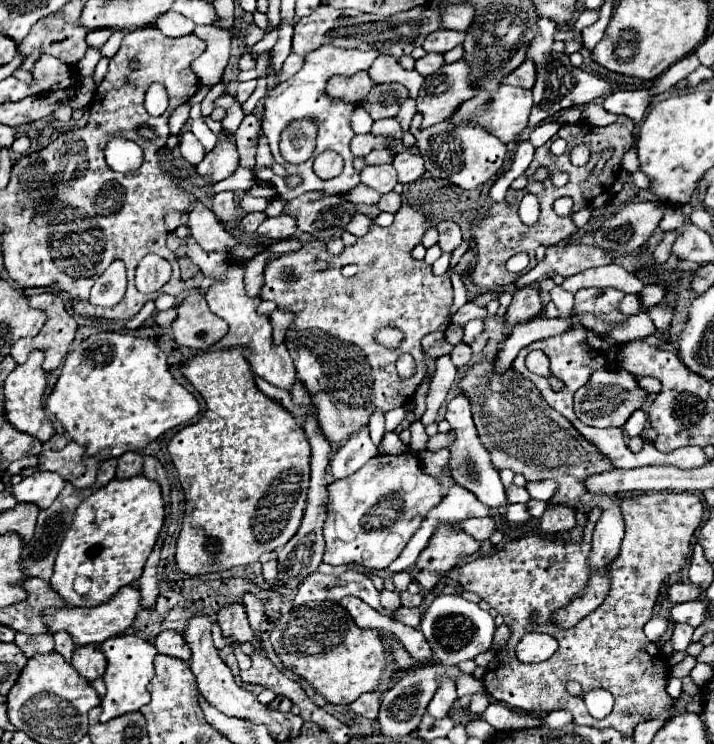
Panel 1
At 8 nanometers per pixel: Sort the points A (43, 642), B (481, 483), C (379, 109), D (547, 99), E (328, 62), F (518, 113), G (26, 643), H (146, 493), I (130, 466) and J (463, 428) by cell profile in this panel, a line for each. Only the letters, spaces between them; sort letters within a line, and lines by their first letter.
A G
B J
C
D
E
F
H
I

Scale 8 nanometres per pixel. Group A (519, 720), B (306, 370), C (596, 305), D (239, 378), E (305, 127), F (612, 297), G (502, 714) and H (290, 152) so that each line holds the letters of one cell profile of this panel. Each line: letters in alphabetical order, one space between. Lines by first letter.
A G
B
C F
D
E H

